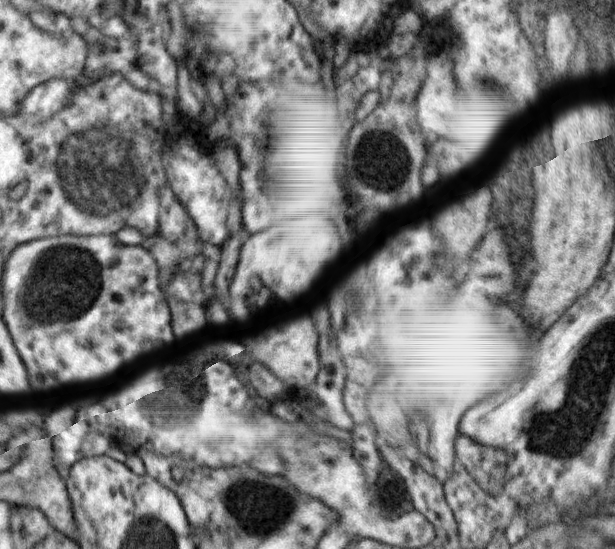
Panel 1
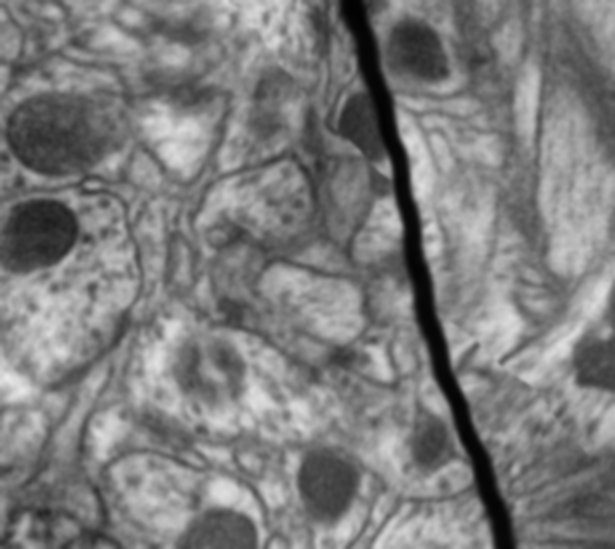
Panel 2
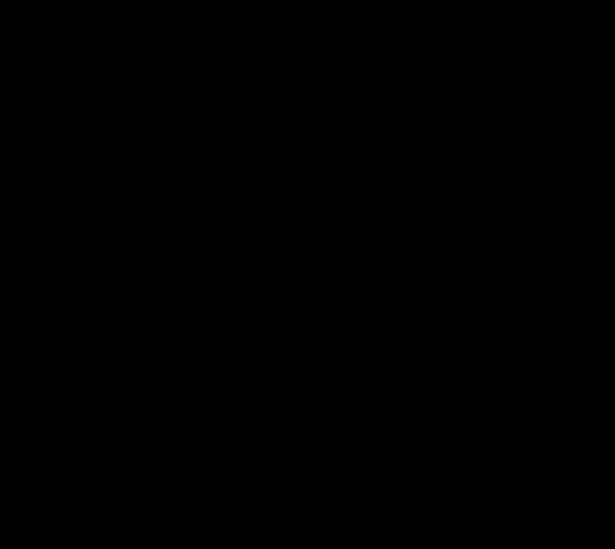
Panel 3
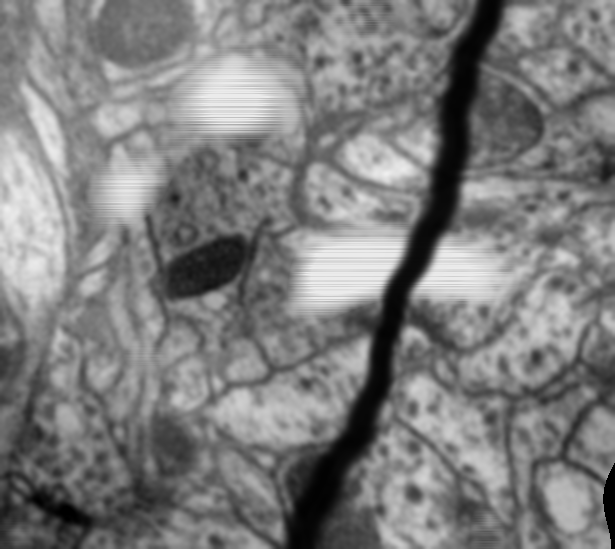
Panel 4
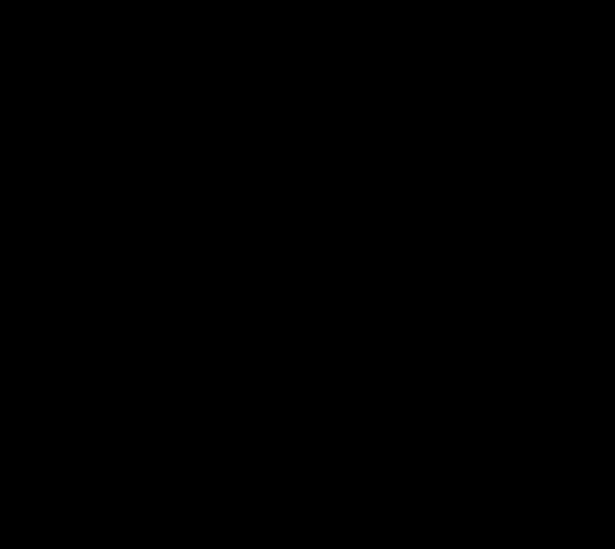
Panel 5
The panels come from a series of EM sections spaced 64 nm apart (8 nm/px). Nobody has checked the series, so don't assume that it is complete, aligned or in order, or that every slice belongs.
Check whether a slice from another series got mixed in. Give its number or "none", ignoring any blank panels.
none

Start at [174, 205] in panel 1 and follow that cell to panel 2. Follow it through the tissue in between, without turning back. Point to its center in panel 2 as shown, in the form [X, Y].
[145, 220]

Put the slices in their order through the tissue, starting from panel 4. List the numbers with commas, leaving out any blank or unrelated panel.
4, 2, 1

